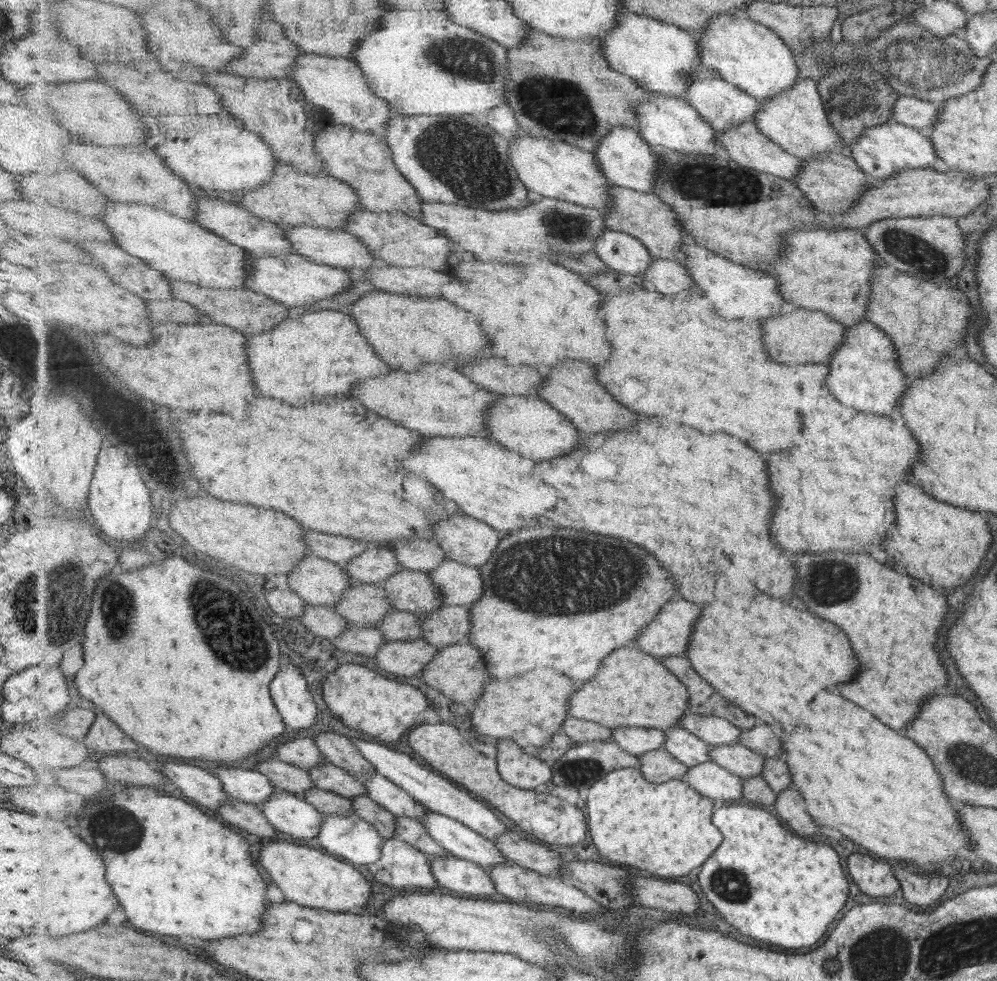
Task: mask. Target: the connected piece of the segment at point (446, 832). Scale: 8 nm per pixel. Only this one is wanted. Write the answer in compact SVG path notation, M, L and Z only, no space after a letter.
M429 811L422 820L427 833L450 854L472 861L487 870L513 864L496 844L470 826L440 812Z

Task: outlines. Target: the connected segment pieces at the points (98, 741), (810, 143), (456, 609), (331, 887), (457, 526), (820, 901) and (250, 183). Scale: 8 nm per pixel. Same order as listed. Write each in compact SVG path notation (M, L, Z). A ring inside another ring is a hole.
M102 710L95 714L92 727L82 738L84 746L89 750L98 752L102 756L112 754L129 754L137 750L139 744L133 740L107 713Z
M800 79L789 90L778 94L773 100L762 102L762 109L756 116L755 124L772 141L802 160L826 152L848 153L848 155L852 152L851 146L846 147L841 134L833 128L827 116L821 89L815 80Z
M442 605L441 608L423 614L422 638L435 646L455 645L468 641L472 629L470 605Z
M265 842L261 846L258 865L271 876L270 881L277 884L286 901L337 913L361 913L369 906L371 884L350 862L325 850L291 842Z
M455 516L434 526L433 541L446 550L449 559L481 568L491 560L501 536L495 528L481 520Z
M744 801L722 806L712 821L725 832L725 844L699 874L709 902L747 936L785 948L815 946L849 900L849 880L833 846L795 836L777 815Z
M231 114L162 115L159 124L157 118L147 116L143 122L149 132L149 140L145 144L155 149L178 175L203 190L253 190L272 180L278 164L283 163L261 135L245 128L241 132L241 125ZM238 126L239 132L235 132Z

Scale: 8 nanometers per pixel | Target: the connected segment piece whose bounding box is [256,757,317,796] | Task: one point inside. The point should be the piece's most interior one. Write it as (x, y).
(287, 777)

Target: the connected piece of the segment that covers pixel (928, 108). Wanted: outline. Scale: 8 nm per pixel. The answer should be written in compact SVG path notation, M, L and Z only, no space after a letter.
M899 94L892 108L891 120L924 132L934 124L939 114L938 105L914 95Z

